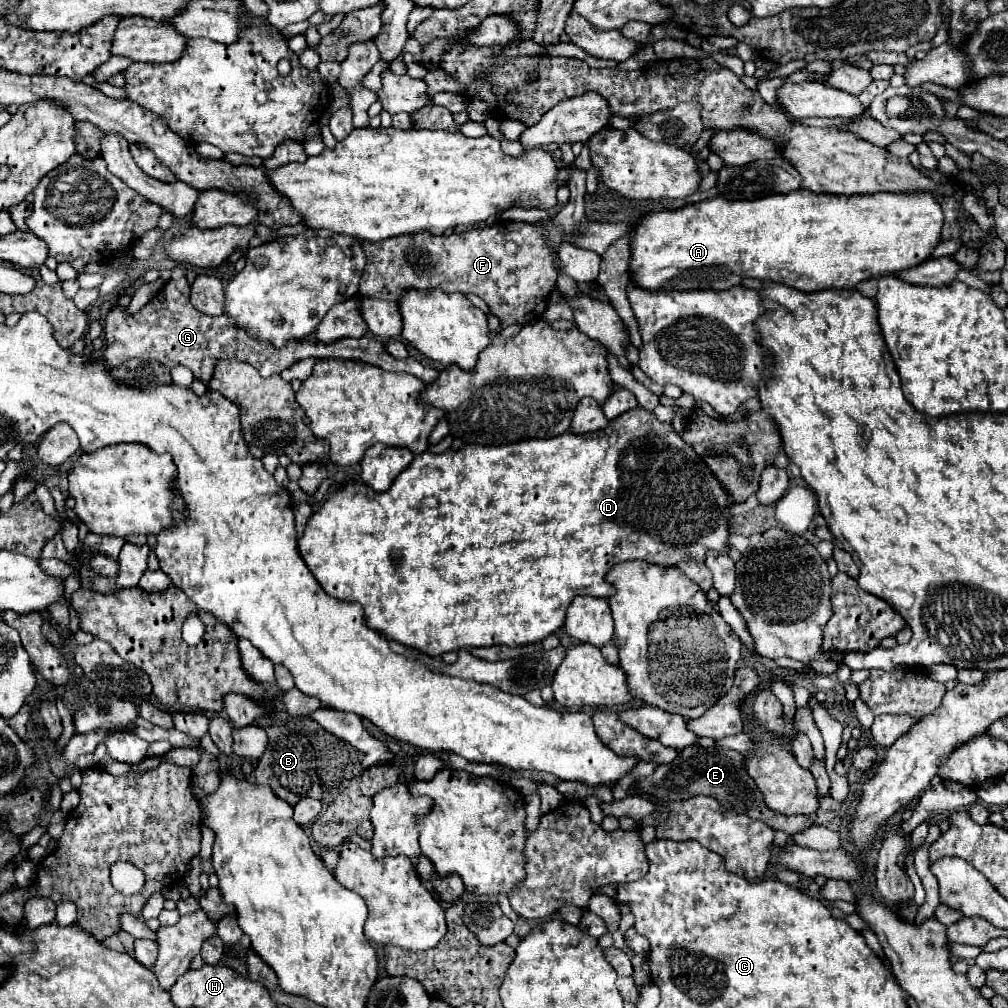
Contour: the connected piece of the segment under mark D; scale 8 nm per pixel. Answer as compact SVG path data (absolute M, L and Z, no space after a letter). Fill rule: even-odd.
M638 406L630 412L624 412L622 416L614 418L608 428L604 430L598 430L598 432L588 432L588 434L576 434L574 432L564 432L556 438L536 438L536 440L520 440L520 442L514 442L514 444L502 444L502 446L480 446L480 444L466 444L462 446L460 450L446 450L442 454L432 454L432 452L424 452L420 456L414 456L412 464L408 466L408 470L404 470L404 474L400 474L396 478L396 482L386 490L386 492L374 492L372 488L368 488L366 484L362 482L348 482L344 490L332 494L320 508L318 512L314 512L306 524L306 530L304 530L304 536L298 540L298 550L300 550L300 556L304 558L306 566L310 568L310 572L314 574L314 578L320 582L320 586L324 588L326 594L330 594L332 598L338 598L338 600L344 600L344 602L358 602L362 608L364 608L364 616L366 616L366 622L372 630L384 634L388 640L396 640L408 648L416 648L428 656L442 656L444 652L452 652L452 650L460 650L460 648L476 648L476 646L496 646L496 644L506 644L510 648L516 648L516 646L526 646L526 644L536 644L536 642L542 642L544 638L548 638L550 634L554 634L556 630L560 630L564 626L564 616L566 616L566 608L568 604L572 602L574 596L578 594L588 594L588 596L600 596L600 598L610 598L616 590L610 582L606 582L606 574L612 566L616 566L618 562L626 562L626 560L646 560L646 562L652 562L652 564L658 564L658 566L678 566L680 562L686 562L686 560L696 560L696 562L704 562L704 554L708 550L716 550L716 552L724 552L730 548L730 514L728 510L732 508L734 502L730 502L728 494L724 492L724 488L720 486L720 482L716 482L716 476L712 474L712 470L708 470L708 466L704 466L704 462L700 462L698 454L692 450L692 446L688 446L680 434L672 428L672 424L666 424L666 422L658 422L656 416Z

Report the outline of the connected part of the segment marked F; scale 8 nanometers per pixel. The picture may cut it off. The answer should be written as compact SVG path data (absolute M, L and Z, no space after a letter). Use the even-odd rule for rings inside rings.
M574 164L566 166L570 172L568 188L570 199L568 204L554 214L548 222L498 222L494 226L484 226L476 230L464 230L454 232L450 236L432 236L428 232L424 234L404 234L404 236L392 236L380 242L360 242L362 250L366 252L366 266L360 280L360 294L370 298L382 298L382 300L398 300L400 294L406 288L442 288L444 292L460 292L460 294L476 294L480 296L490 312L500 320L500 328L490 332L490 342L494 336L498 336L506 326L510 324L530 324L544 316L548 308L548 296L556 284L558 272L554 266L554 260L558 258L560 244L572 244L578 248L592 250L596 254L604 254L604 250L618 240L620 236L631 233L634 221L627 223L600 223L592 222L584 214L584 194L586 194L586 172L582 168L576 168Z

